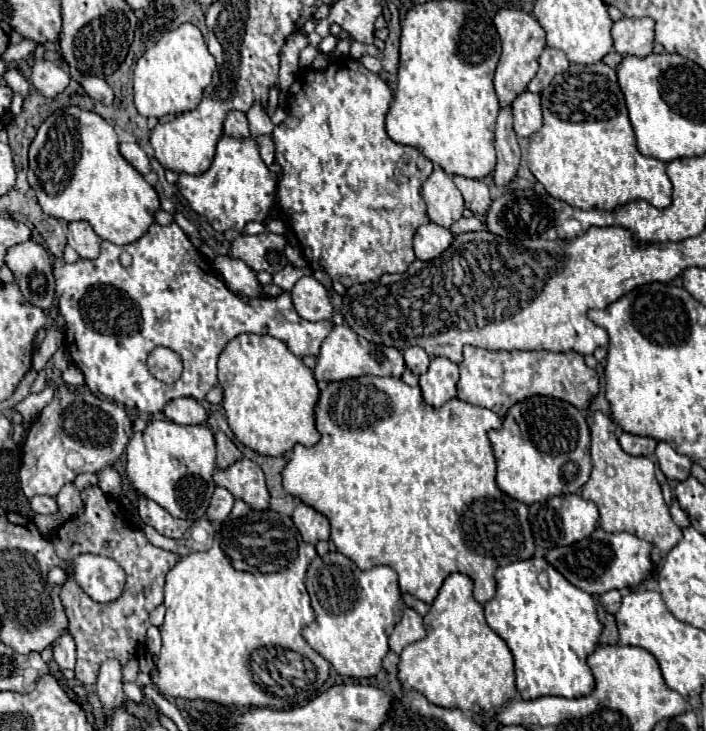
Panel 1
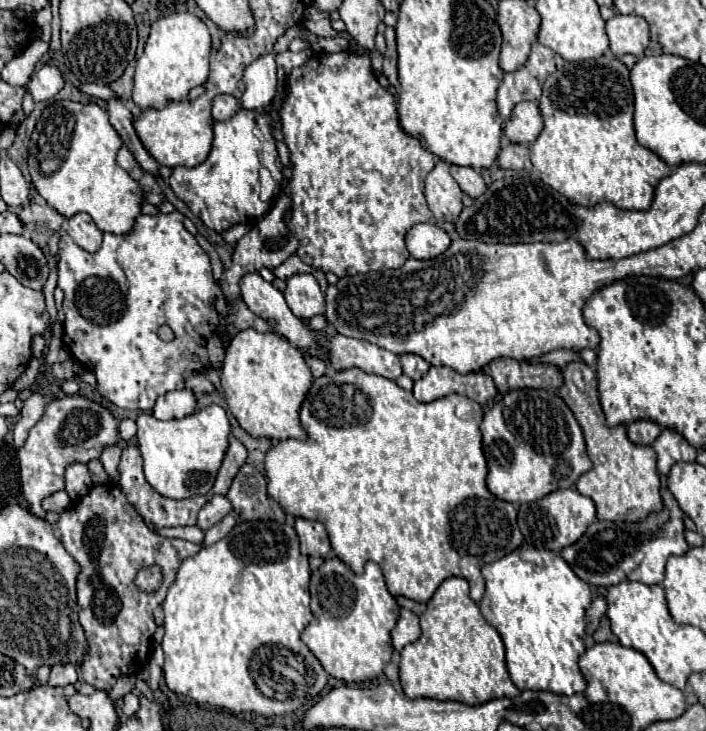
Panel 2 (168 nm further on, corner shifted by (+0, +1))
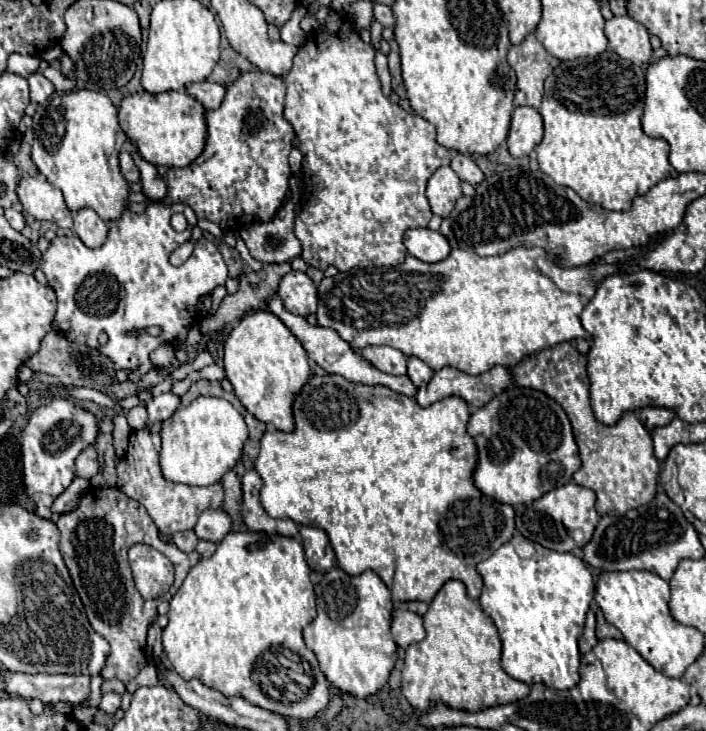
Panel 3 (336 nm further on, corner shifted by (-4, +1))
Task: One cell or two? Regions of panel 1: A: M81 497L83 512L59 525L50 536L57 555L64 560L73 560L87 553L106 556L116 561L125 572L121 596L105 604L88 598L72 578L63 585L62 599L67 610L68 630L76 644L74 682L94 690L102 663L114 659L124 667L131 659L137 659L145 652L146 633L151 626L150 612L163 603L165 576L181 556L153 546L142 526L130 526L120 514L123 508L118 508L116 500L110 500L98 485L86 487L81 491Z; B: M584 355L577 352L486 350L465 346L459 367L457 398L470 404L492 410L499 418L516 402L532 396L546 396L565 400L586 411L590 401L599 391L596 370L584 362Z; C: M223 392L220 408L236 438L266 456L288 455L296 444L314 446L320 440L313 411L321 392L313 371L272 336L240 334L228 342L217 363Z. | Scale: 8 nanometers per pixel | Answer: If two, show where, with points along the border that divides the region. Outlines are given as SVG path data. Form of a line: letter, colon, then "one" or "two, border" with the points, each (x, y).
A: one
B: one
C: one

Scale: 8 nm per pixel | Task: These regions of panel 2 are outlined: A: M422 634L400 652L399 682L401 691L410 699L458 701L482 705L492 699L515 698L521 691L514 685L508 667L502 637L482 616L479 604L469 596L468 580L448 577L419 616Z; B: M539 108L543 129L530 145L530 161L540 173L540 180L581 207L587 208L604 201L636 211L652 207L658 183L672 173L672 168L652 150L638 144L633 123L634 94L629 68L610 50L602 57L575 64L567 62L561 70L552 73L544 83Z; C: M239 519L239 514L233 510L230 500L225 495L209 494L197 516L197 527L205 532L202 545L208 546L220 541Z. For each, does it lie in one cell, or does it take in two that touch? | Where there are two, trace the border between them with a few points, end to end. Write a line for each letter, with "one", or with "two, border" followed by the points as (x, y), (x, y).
A: one
B: one
C: two, border (232, 510), (218, 521), (205, 532)

